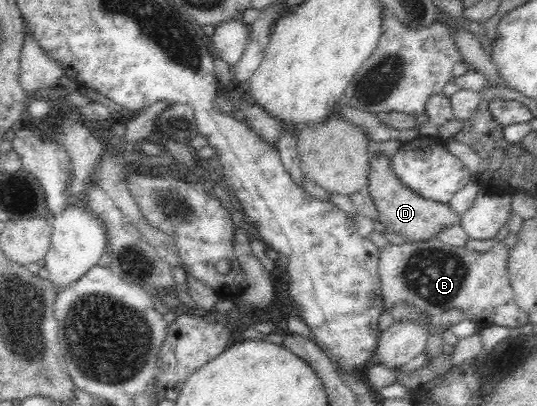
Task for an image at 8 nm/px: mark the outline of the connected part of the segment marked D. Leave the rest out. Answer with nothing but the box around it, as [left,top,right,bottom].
[368,152,461,242]

